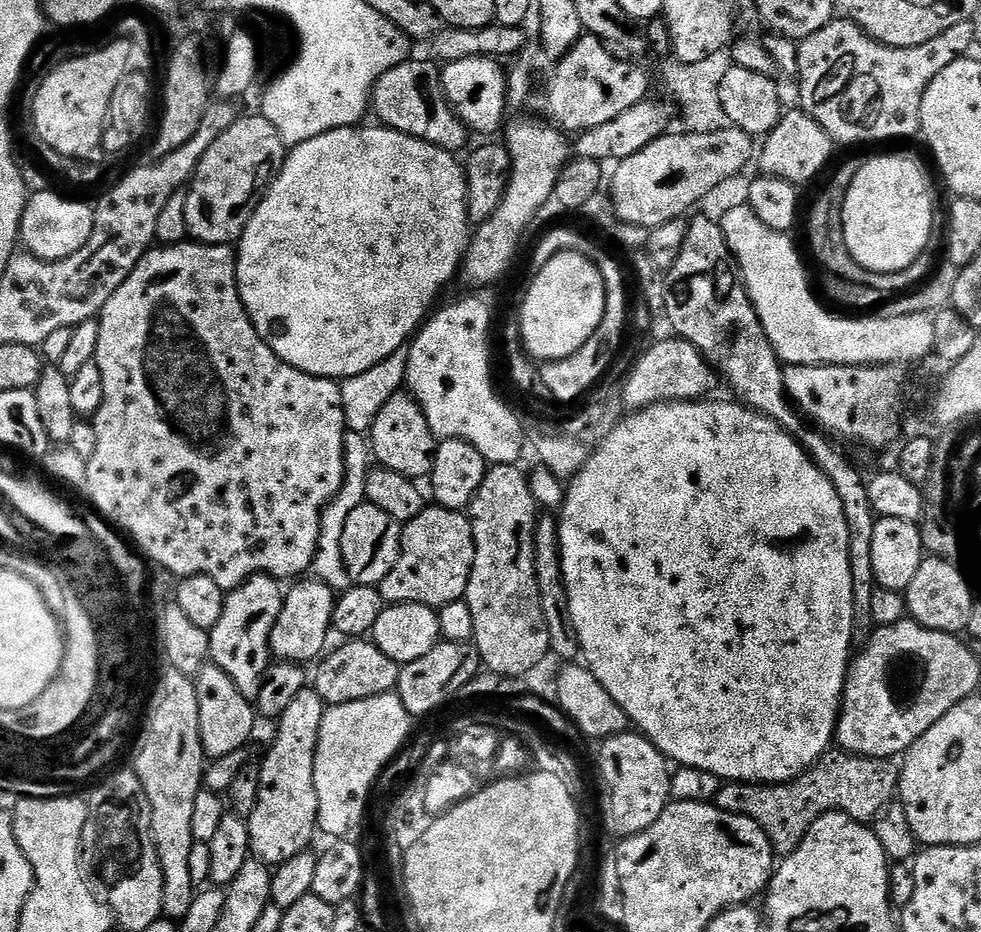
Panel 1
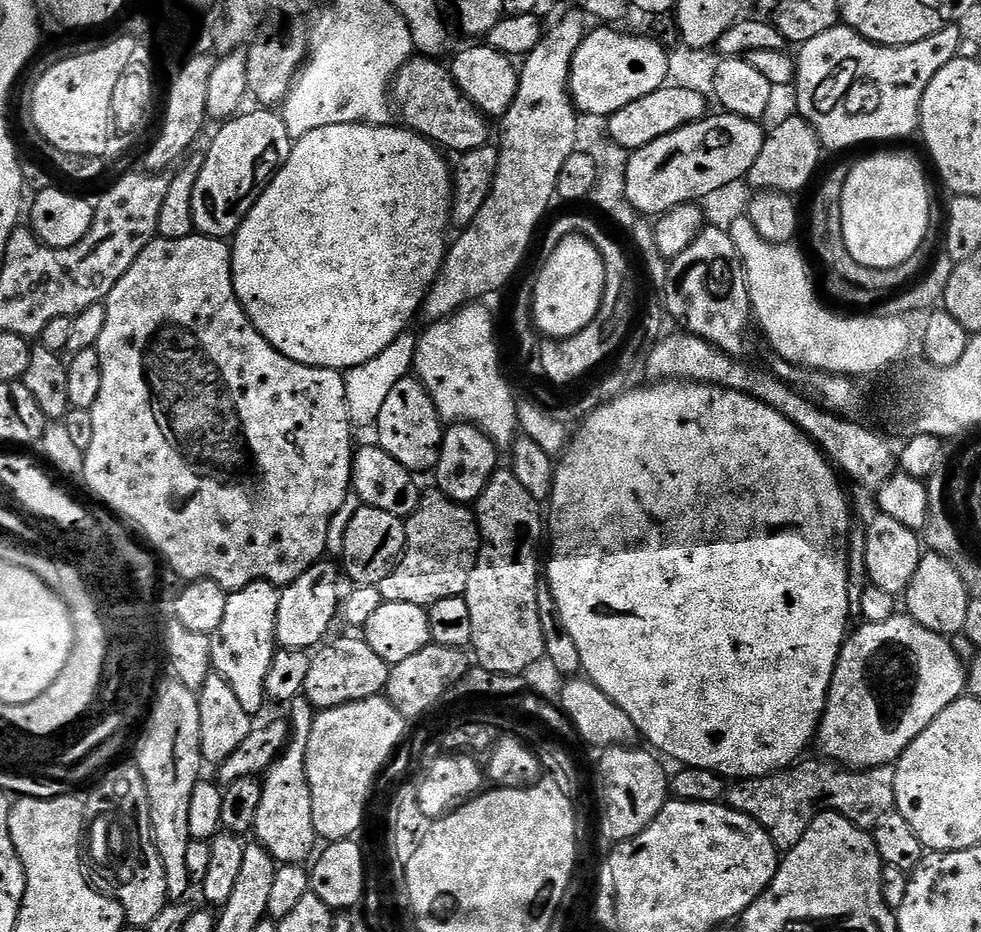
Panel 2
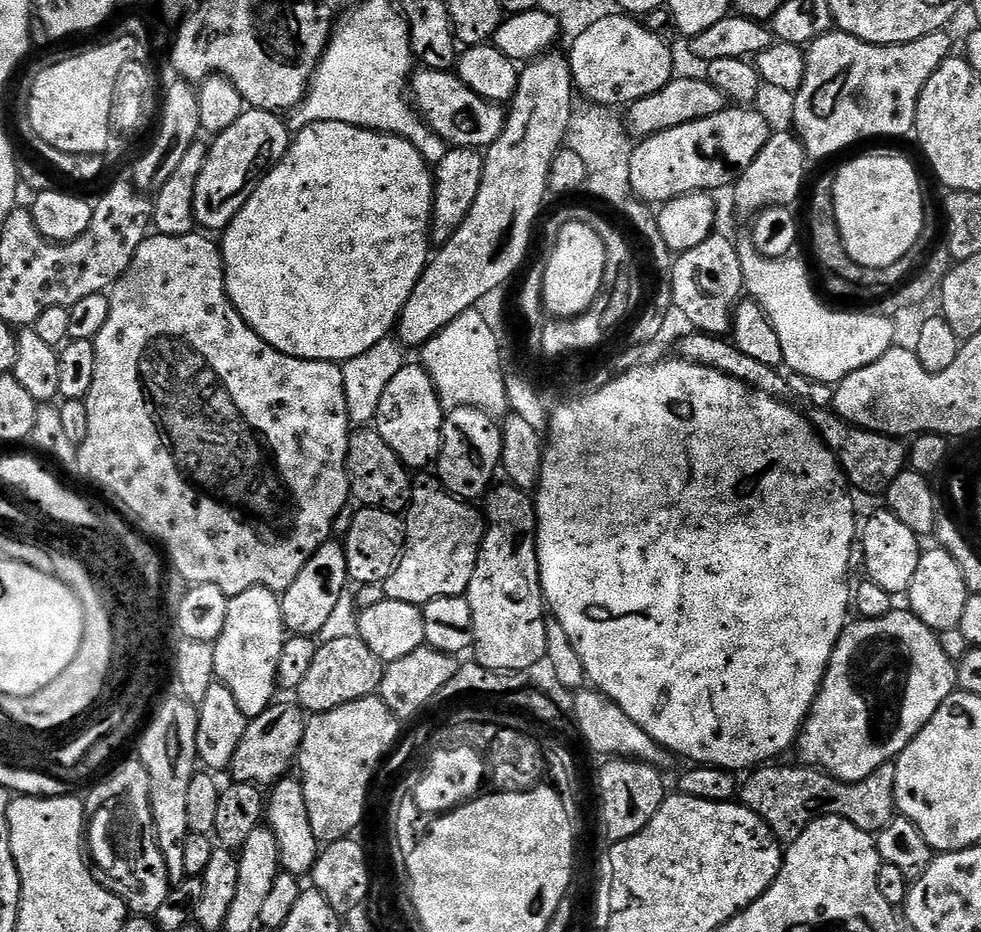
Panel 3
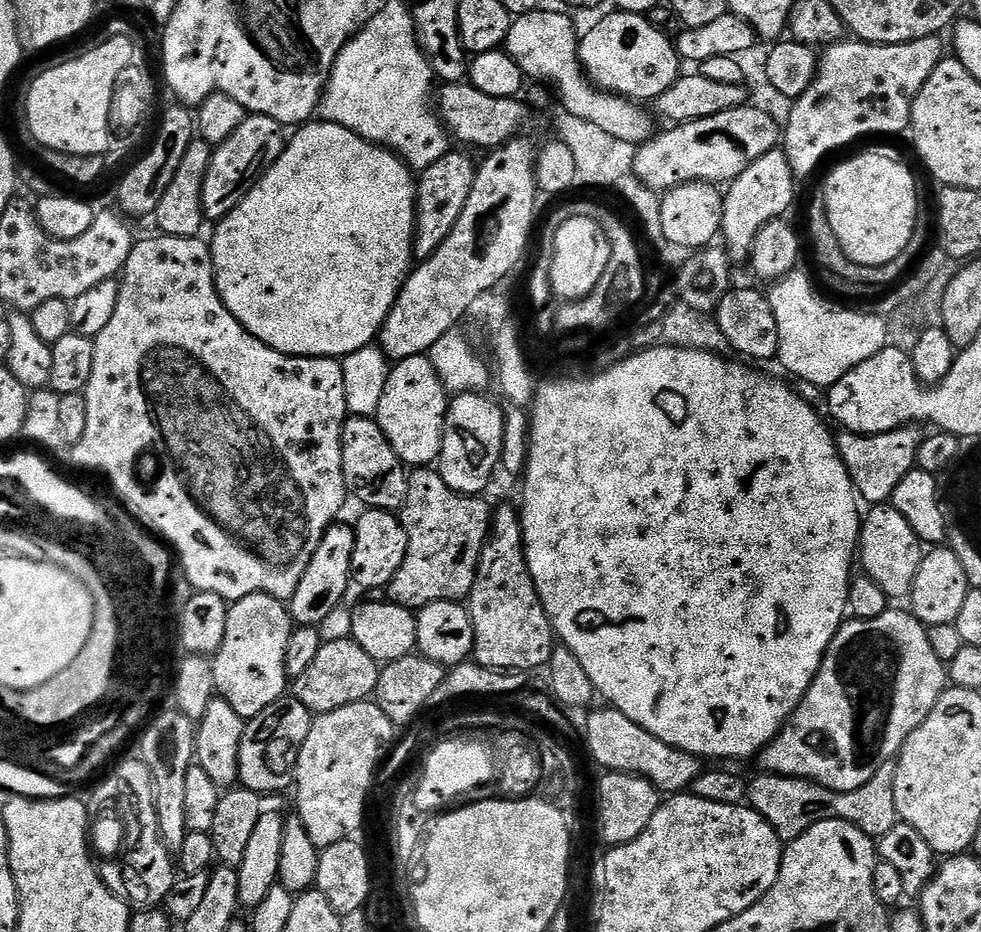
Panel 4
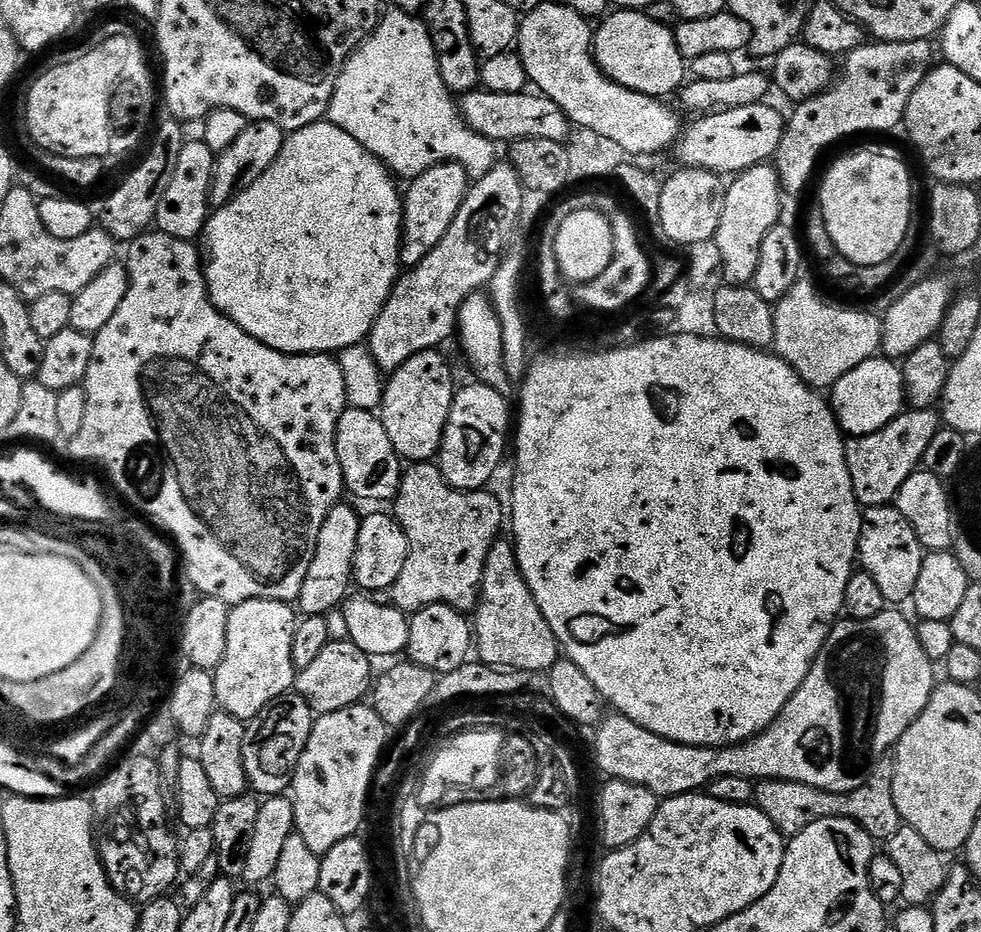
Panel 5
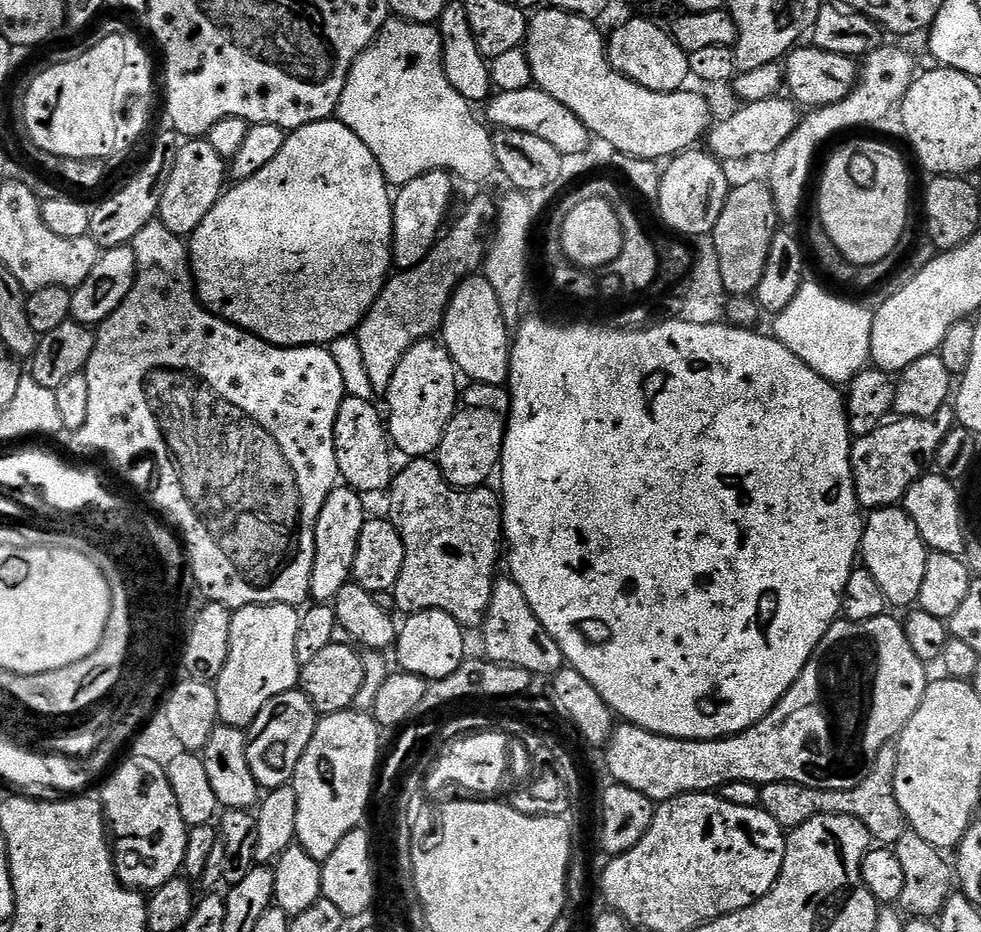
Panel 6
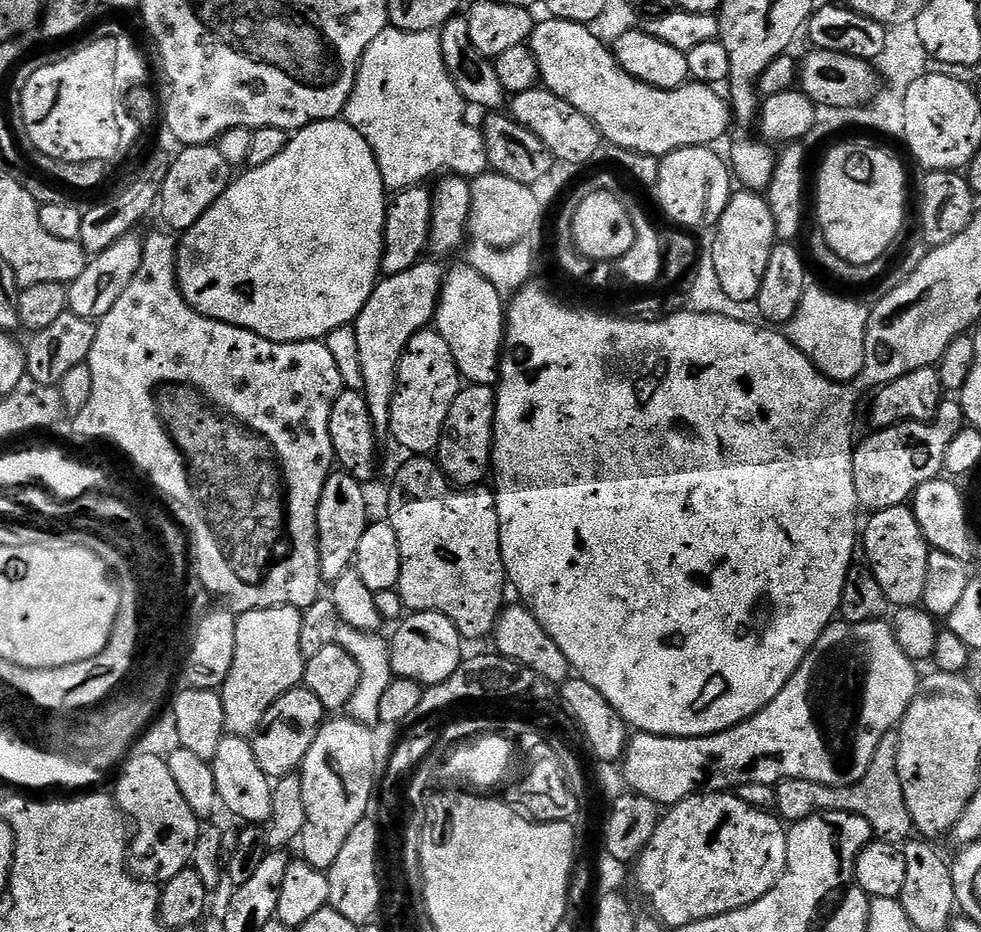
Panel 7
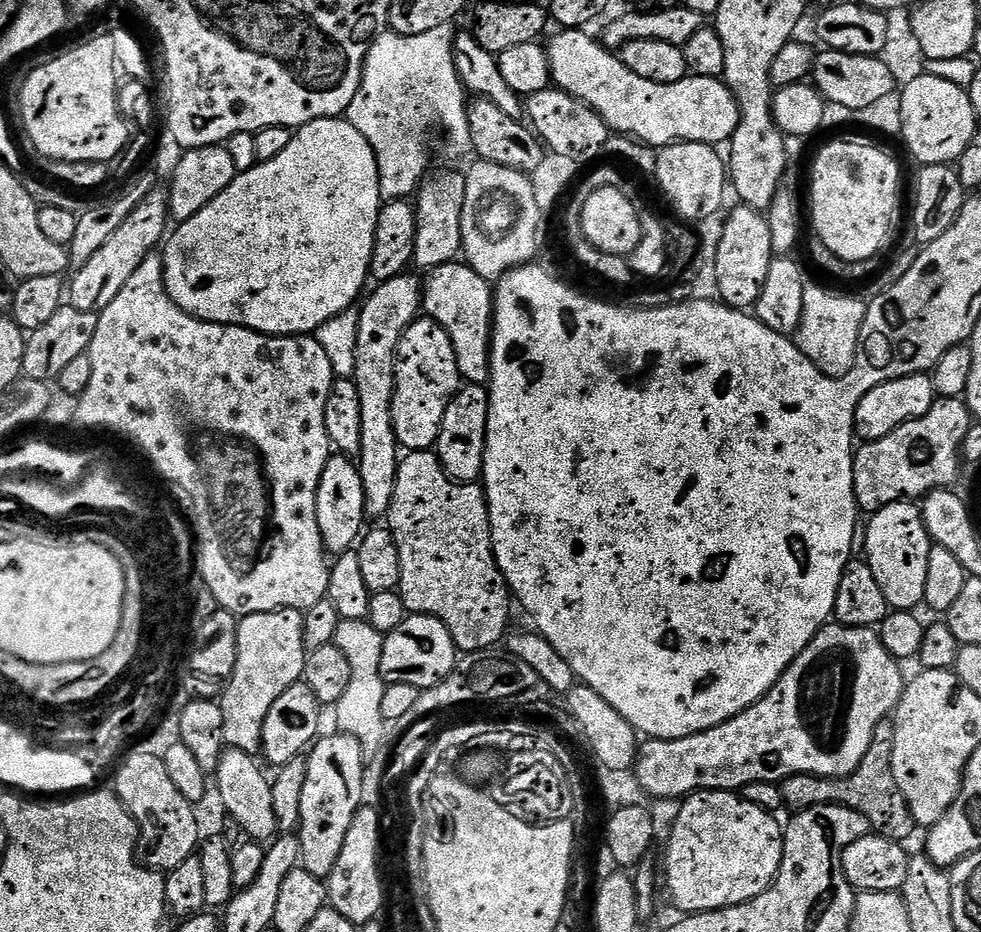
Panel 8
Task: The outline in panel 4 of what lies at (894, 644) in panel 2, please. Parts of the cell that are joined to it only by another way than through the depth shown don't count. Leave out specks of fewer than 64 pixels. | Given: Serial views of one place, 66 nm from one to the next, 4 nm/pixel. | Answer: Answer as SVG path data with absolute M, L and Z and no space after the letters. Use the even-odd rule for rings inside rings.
M889 610L878 618L852 618L841 624L802 702L785 722L784 729L760 753L758 763L764 767L761 769L777 776L812 780L835 792L849 792L858 790L858 786L866 786L884 764L893 763L899 757L910 734L926 722L930 710L934 710L938 698L949 687L945 661L940 661L928 635L929 629L908 610Z

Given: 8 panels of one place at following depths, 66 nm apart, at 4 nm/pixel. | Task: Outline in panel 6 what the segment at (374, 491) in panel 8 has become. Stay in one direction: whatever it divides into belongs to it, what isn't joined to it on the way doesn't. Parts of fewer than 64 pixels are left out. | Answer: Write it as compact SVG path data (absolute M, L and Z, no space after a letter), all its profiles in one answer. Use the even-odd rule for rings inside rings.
M478 197L461 214L460 221L456 225L453 223L447 229L446 234L441 235L440 240L434 246L434 250L430 250L428 257L417 268L411 268L408 272L397 271L389 279L388 283L384 285L382 294L376 299L374 306L368 311L364 321L361 321L358 329L358 339L362 346L362 358L366 358L366 370L370 373L370 384L373 393L387 393L398 362L402 362L405 354L419 340L427 340L435 337L443 329L444 316L447 314L448 305L452 300L452 295L456 288L469 276L479 273L482 265L485 263L486 240L485 238L483 240L483 236L487 228L487 232L489 231L493 220L494 204L492 208L491 202L486 197Z

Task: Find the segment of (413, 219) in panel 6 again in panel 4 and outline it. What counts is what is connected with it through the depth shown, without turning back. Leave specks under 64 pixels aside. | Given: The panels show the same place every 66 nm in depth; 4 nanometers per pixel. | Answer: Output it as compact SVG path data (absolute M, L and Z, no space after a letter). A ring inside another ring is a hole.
M449 150L442 158L438 158L438 162L434 162L434 166L426 166L419 173L416 181L416 236L412 239L412 255L417 261L430 259L434 250L438 250L438 246L442 246L442 242L446 242L446 238L450 234L450 230L454 230L458 218L462 218L462 210L466 210L470 190L474 190L478 167L477 161L475 159L472 161L467 154L469 155L464 150Z

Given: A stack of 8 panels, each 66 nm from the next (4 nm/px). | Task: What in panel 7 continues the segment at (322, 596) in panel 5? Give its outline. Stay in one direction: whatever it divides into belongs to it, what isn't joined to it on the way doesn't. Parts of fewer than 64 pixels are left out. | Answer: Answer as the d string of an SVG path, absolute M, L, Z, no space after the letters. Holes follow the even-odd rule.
M334 470L322 486L322 498L318 502L316 519L316 537L320 555L321 581L331 582L338 579L345 570L353 567L358 542L366 534L370 517L368 517L368 496L364 493L365 485L343 470Z

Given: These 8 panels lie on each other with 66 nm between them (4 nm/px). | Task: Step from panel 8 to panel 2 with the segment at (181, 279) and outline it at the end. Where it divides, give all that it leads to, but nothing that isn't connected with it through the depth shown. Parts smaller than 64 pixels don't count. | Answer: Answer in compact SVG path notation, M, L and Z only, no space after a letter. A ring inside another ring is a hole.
M339 124L338 126L322 126L322 130L310 130L310 134L299 137L293 143L292 152L288 155L288 160L276 171L276 175L266 185L264 193L258 198L258 202L254 202L250 214L246 214L240 229L236 231L235 236L231 237L232 281L234 282L234 290L236 291L236 297L240 300L240 305L244 307L244 312L250 318L252 325L264 335L266 342L270 342L270 346L274 346L279 352L286 354L286 358L290 358L294 362L302 362L306 366L314 366L315 368L335 368L337 370L347 370L354 366L362 366L362 362L370 362L370 358L374 358L377 354L382 354L382 350L386 350L386 346L390 346L390 342L394 342L394 338L398 338L404 332L409 331L410 325L408 323L415 318L416 312L418 316L424 305L424 299L428 297L428 291L432 288L432 283L436 281L436 275L439 274L440 268L444 265L444 257L448 255L450 247L448 224L450 225L452 214L452 193L454 191L453 169L450 167L450 164L448 168L447 162L440 157L442 155L441 149L433 144L431 140L424 139L423 136L409 130L407 127L392 127L374 124Z

